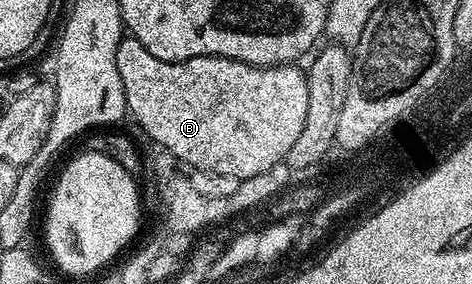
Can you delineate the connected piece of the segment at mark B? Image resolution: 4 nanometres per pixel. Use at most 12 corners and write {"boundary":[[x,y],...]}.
{"boundary":[[117,45],[130,118],[180,164],[240,181],[309,113],[295,65],[170,63]]}

